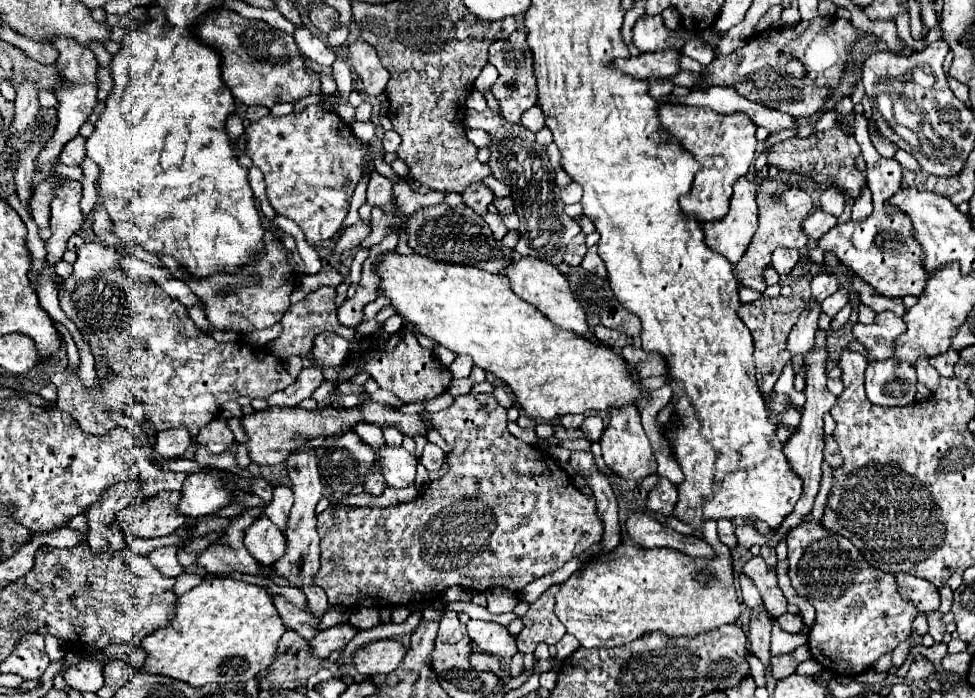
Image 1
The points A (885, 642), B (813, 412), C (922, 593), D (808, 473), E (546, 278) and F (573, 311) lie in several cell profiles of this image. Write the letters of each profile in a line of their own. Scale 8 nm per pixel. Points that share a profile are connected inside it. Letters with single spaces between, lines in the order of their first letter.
A
B D
C
E F

